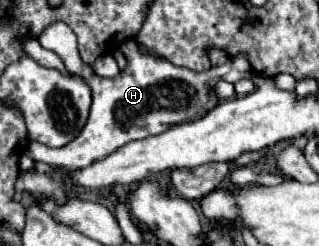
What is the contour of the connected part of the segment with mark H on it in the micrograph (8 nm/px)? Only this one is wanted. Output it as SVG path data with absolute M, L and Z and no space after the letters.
M65 23L49 25L41 33L39 43L45 49L55 51L63 59L65 67L71 73L81 75L93 91L91 115L77 139L73 139L69 145L59 147L59 149L51 149L51 147L35 143L35 141L31 141L27 147L27 155L33 161L43 161L43 163L57 165L63 169L83 169L83 167L91 165L93 161L111 155L115 149L123 147L129 141L159 135L173 125L189 123L189 121L203 117L211 107L215 107L219 103L219 97L215 95L215 91L211 87L211 85L215 85L215 81L233 79L235 75L245 77L247 75L245 71L251 71L245 57L237 55L237 57L229 57L225 65L211 67L209 71L197 73L187 67L173 65L167 59L141 53L135 39L129 39L129 41L125 41L127 69L113 79L105 79L105 77L95 75L93 69L81 61L77 45L75 45L77 37L69 25L65 25Z

